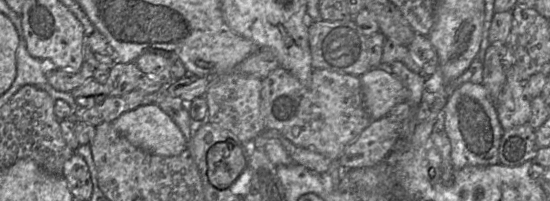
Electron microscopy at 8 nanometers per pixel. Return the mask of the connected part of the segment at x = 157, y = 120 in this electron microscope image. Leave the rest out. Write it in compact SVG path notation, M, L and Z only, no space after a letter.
M158 104L142 105L111 122L132 144L160 156L177 156L188 145L176 123Z

